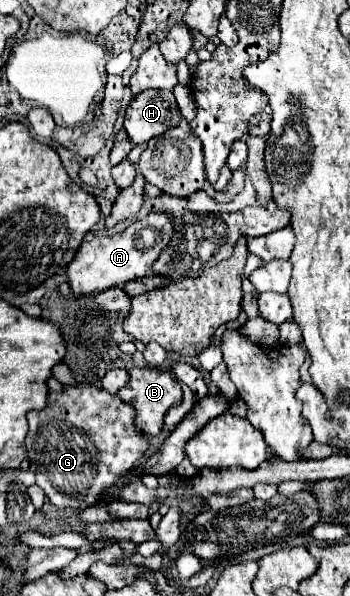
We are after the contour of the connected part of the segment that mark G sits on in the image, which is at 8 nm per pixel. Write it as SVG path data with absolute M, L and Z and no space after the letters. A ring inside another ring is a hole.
M90 383L64 385L58 393L48 393L44 409L28 411L28 435L26 449L30 469L36 473L36 485L44 489L48 501L60 509L86 509L104 501L128 501L152 505L156 501L150 489L142 481L126 483L114 489L118 477L132 473L144 453L148 453L148 441L136 429L136 409L130 403L98 389ZM58 427L58 439L54 429Z

